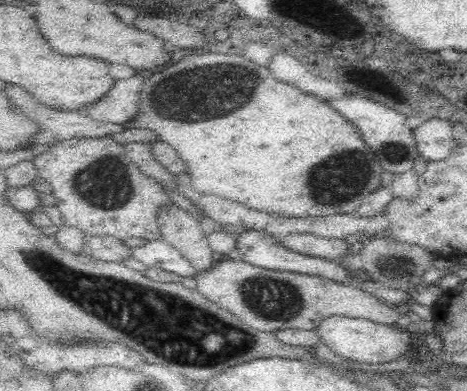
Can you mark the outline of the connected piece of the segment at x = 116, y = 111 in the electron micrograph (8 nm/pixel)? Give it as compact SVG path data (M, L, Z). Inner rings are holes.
M137 74L127 79L116 79L99 101L80 107L79 113L103 123L124 124L137 113L142 83L143 77Z

